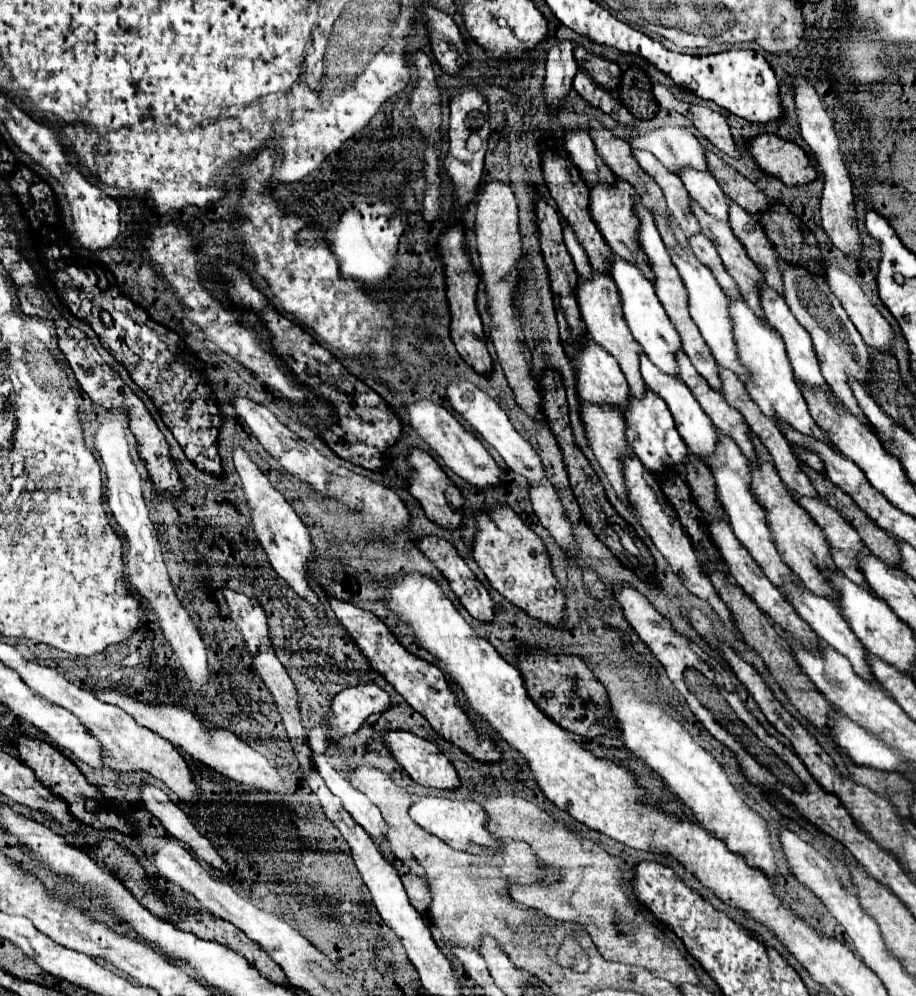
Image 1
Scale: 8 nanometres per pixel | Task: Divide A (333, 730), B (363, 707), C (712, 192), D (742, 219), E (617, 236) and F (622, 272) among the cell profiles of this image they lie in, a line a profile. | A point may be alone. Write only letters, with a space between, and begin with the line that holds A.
A B
C
D
E
F

